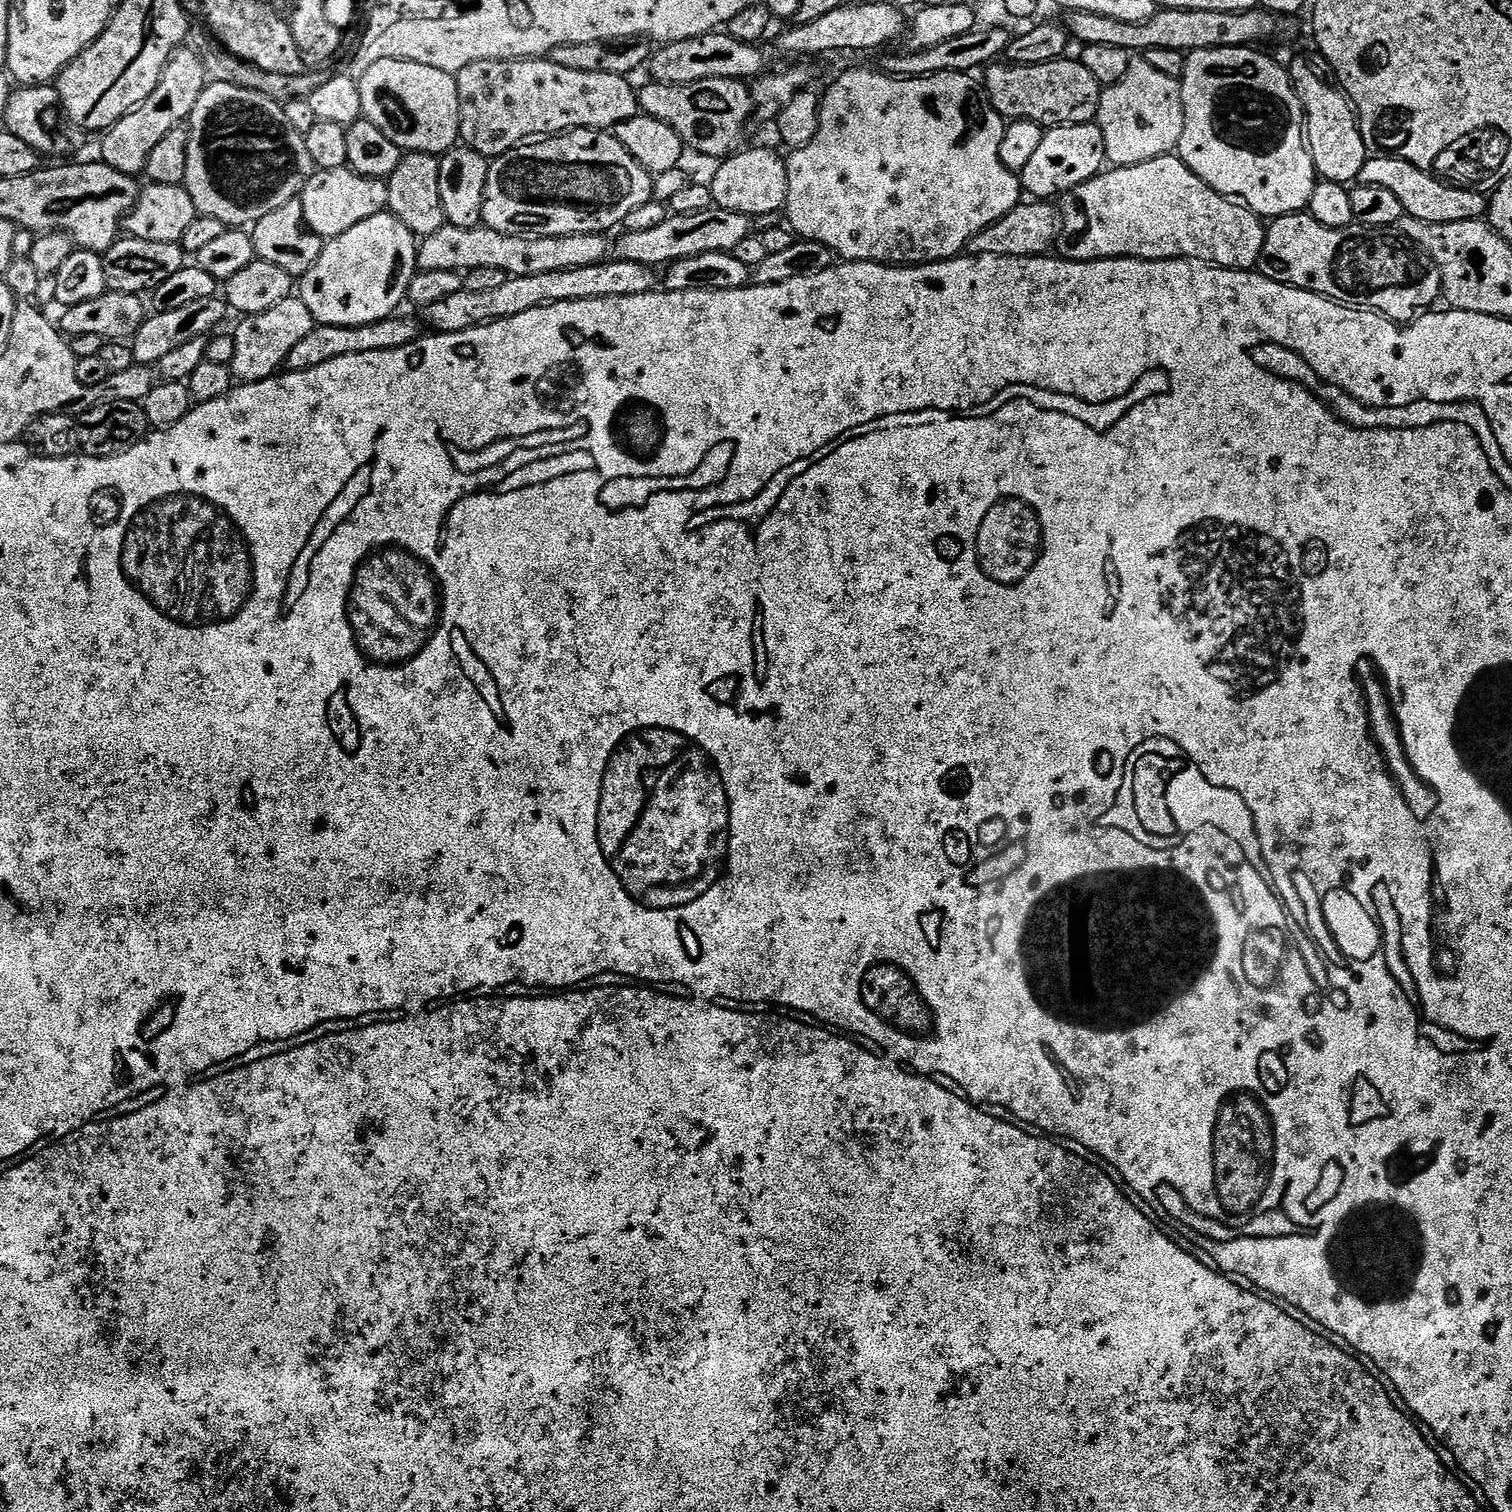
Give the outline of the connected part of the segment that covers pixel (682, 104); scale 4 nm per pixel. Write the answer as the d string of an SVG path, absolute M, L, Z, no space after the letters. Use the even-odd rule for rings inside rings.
M706 78L702 82L693 84L658 84L648 82L643 89L639 89L640 112L650 118L658 118L666 122L684 139L685 145L704 156L724 158L737 151L740 139L744 136L744 127L754 116L754 105L749 85L743 80L727 80L726 78Z

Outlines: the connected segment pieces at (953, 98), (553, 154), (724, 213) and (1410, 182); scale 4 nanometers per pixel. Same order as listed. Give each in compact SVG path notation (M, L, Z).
M856 68L853 72L844 72L828 88L828 93L823 93L820 102L820 121L818 122L818 134L814 134L814 142L806 146L795 149L787 157L788 166L788 202L786 205L786 224L793 233L801 240L813 240L822 242L822 246L830 246L830 250L836 253L837 257L844 262L867 262L869 264L886 264L889 266L915 266L917 264L937 264L939 260L955 260L967 249L968 243L982 230L986 230L990 225L997 224L1010 210L1014 210L1022 200L1022 185L1020 177L1015 172L1006 170L1002 166L1000 157L1000 147L1002 146L1002 134L1006 127L1005 117L996 113L994 106L988 100L985 89L979 83L972 81L973 77L966 72L940 72L937 76L914 76L911 78L897 78L885 74L883 71L867 72L864 68Z
M573 128L519 147L495 157L488 165L484 195L483 223L511 236L565 236L587 232L607 233L607 228L623 225L626 214L653 199L653 175L618 142L611 131Z
M713 206L702 210L702 214L669 215L662 222L662 226L653 226L650 230L625 231L624 236L614 240L614 256L618 260L638 262L642 266L659 269L661 266L673 264L675 260L694 258L698 254L732 253L738 242L747 240L753 232L749 217Z
M1373 155L1365 162L1360 171L1359 183L1366 186L1383 186L1398 194L1407 215L1422 222L1466 222L1481 219L1487 213L1489 201L1485 193L1475 192L1472 188L1455 188L1452 184L1443 184L1429 172L1423 172L1418 166L1400 159L1399 155Z

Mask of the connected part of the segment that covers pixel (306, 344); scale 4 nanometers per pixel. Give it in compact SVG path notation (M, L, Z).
M393 314L387 320L370 322L357 328L350 326L334 326L333 324L317 324L290 350L290 358L286 358L284 368L290 372L314 370L314 366L322 366L322 362L334 362L334 358L346 358L346 354L366 354L374 350L394 350L420 339L422 329L412 320L403 320L400 314Z

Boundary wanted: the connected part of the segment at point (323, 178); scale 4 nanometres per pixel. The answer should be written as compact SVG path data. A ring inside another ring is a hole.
M347 166L338 170L316 170L308 177L298 198L302 202L302 214L309 230L327 242L346 234L346 230L358 226L358 222L366 222L366 218L374 218L385 211L388 206L388 181L363 176Z

